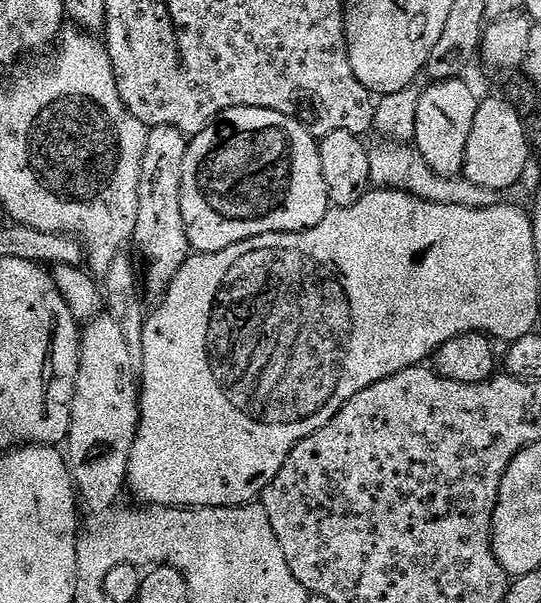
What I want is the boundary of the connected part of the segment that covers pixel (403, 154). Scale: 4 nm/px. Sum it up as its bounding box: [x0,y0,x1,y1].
[368,141,498,208]

